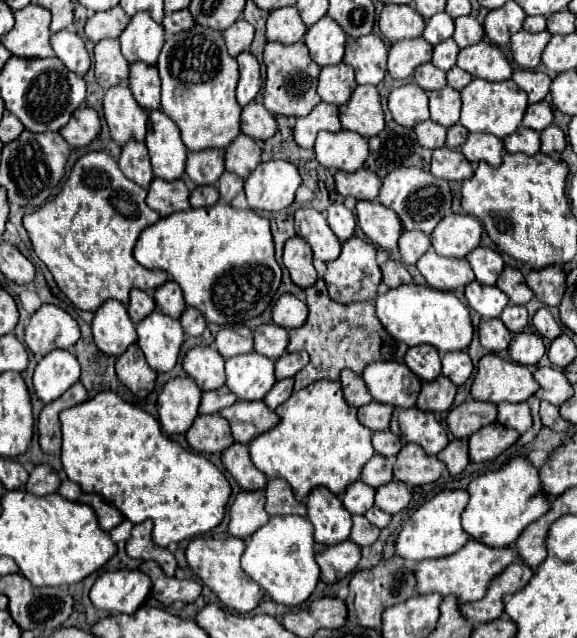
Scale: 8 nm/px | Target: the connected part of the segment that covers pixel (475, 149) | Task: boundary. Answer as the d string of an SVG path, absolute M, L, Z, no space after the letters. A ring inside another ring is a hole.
M471 133L461 151L471 163L487 161L493 167L497 167L505 155L503 139L497 139L495 135L489 133Z

